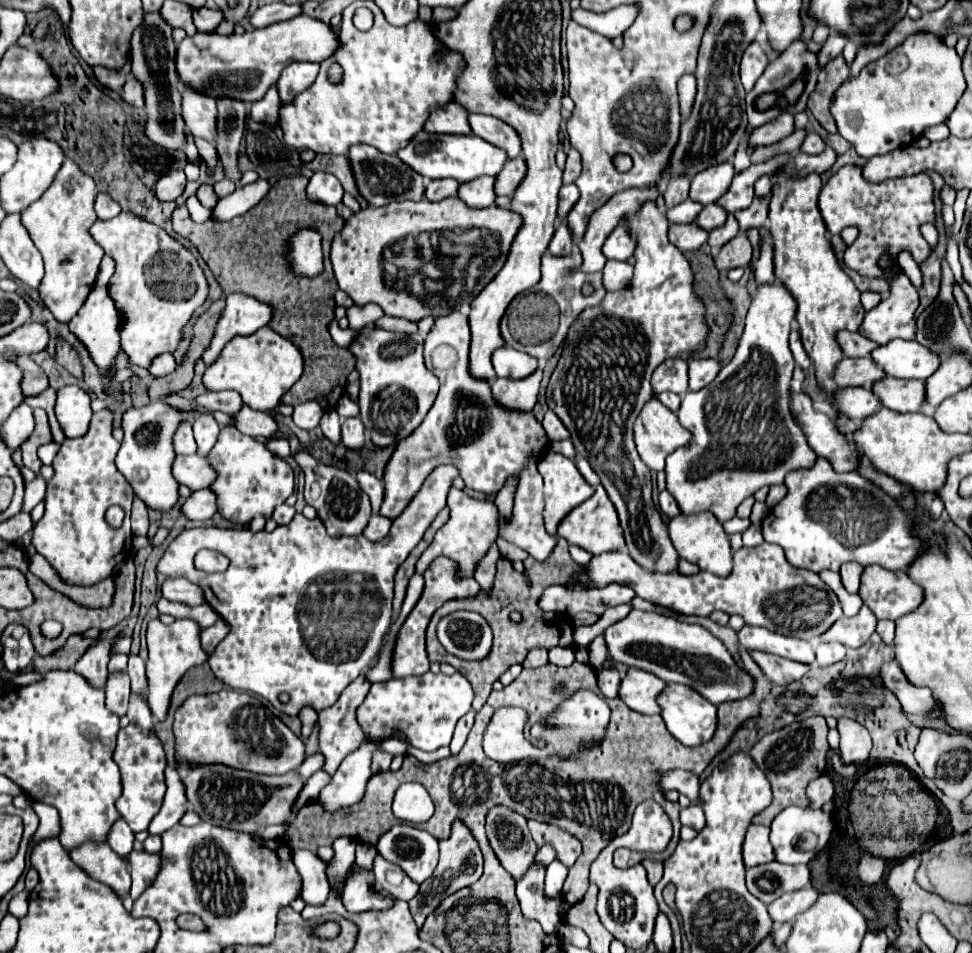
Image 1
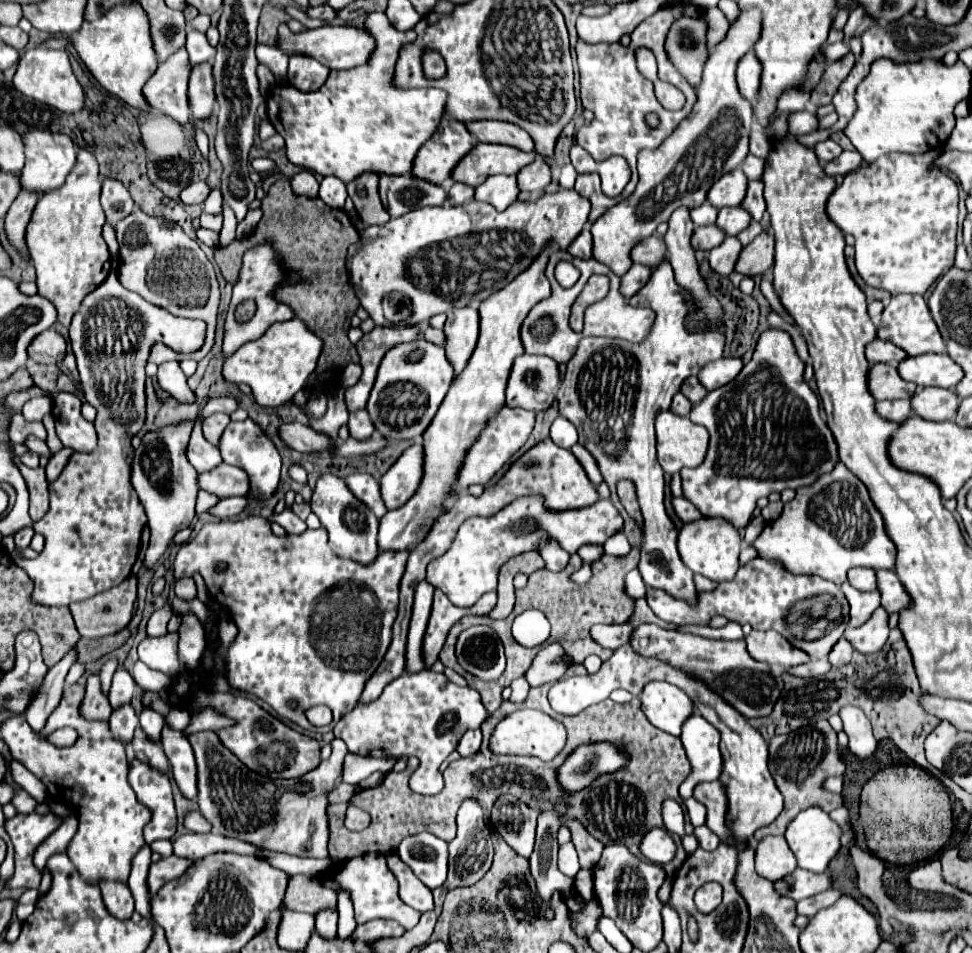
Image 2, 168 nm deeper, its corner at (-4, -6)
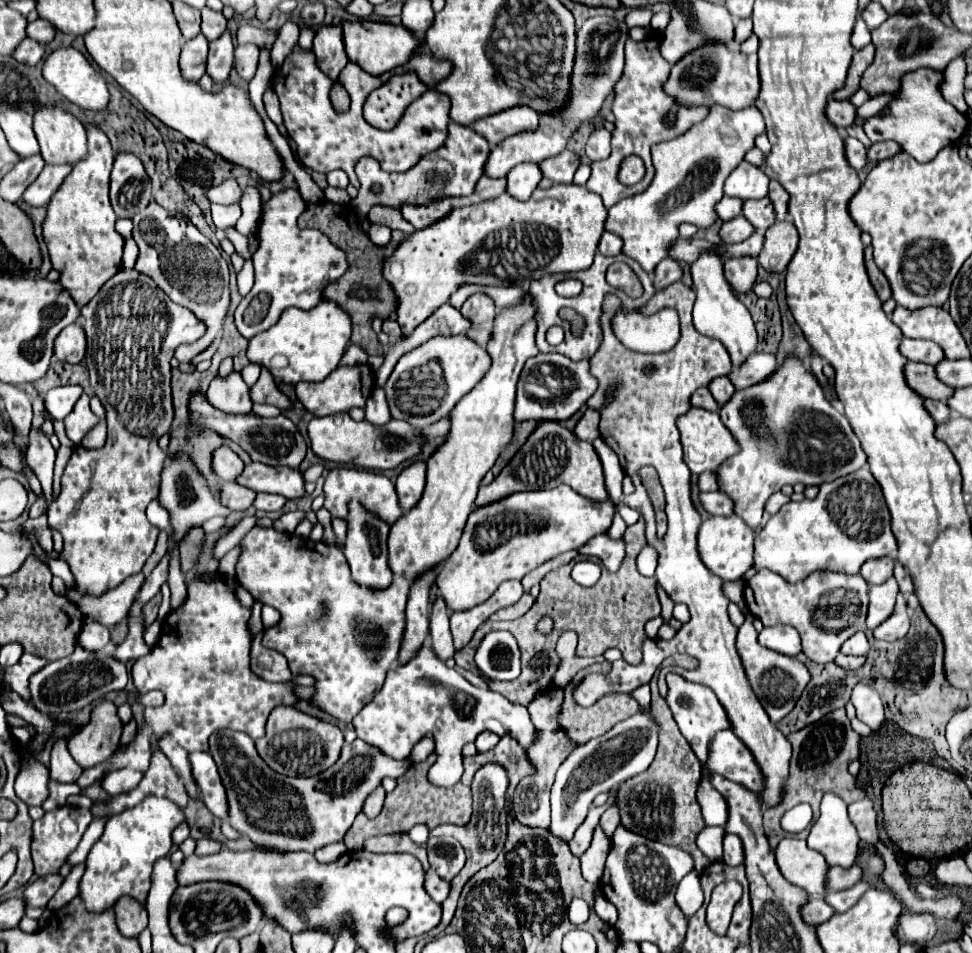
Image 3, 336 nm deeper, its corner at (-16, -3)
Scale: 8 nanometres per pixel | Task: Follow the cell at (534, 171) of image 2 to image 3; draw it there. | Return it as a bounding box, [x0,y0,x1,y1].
[538,150,580,184]

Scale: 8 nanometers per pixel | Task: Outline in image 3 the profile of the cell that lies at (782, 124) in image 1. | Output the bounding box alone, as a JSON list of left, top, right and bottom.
[826,100,856,128]

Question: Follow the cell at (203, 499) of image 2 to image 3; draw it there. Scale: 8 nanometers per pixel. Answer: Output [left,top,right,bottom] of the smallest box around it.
[220,482,256,510]

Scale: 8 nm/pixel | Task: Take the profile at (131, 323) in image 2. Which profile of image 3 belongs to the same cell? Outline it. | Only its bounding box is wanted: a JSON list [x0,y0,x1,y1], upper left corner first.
[48,270,206,602]

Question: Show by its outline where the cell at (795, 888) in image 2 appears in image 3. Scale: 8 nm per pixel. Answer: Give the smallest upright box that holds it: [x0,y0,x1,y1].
[826,866,862,890]

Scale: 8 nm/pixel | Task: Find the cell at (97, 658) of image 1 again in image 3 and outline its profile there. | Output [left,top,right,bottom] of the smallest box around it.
[68,700,122,768]

